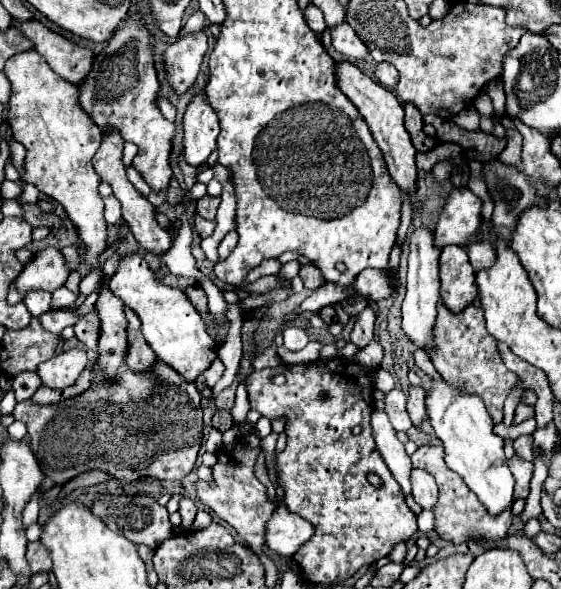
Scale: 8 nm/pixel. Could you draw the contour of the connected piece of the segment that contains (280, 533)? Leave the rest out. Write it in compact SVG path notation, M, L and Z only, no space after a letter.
M282 504L266 524L266 544L280 556L292 556L312 536L314 526L298 514L288 512Z

